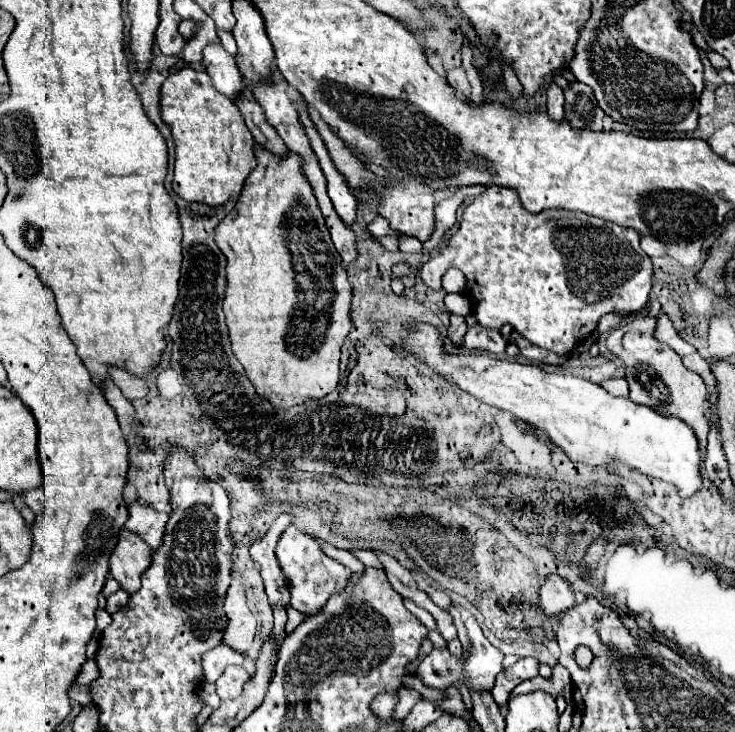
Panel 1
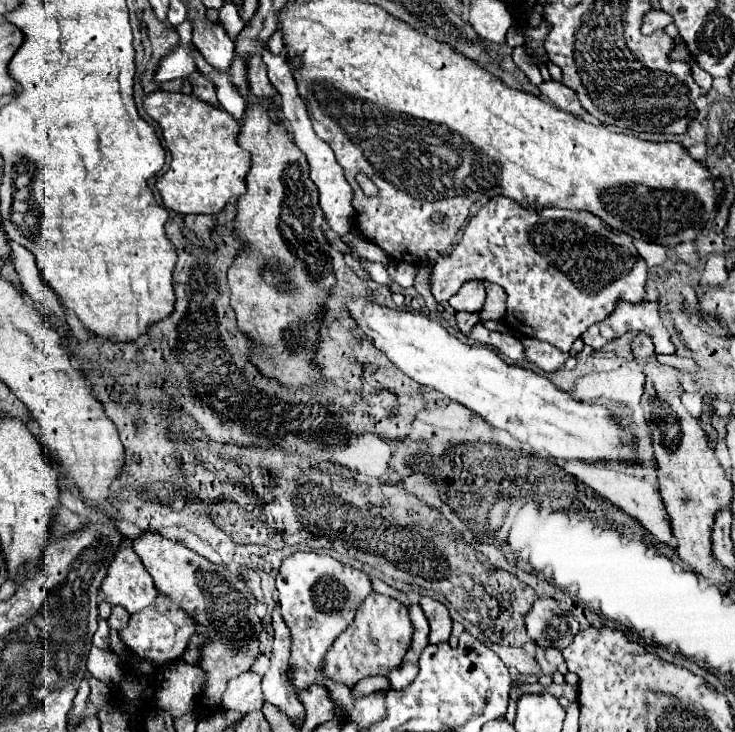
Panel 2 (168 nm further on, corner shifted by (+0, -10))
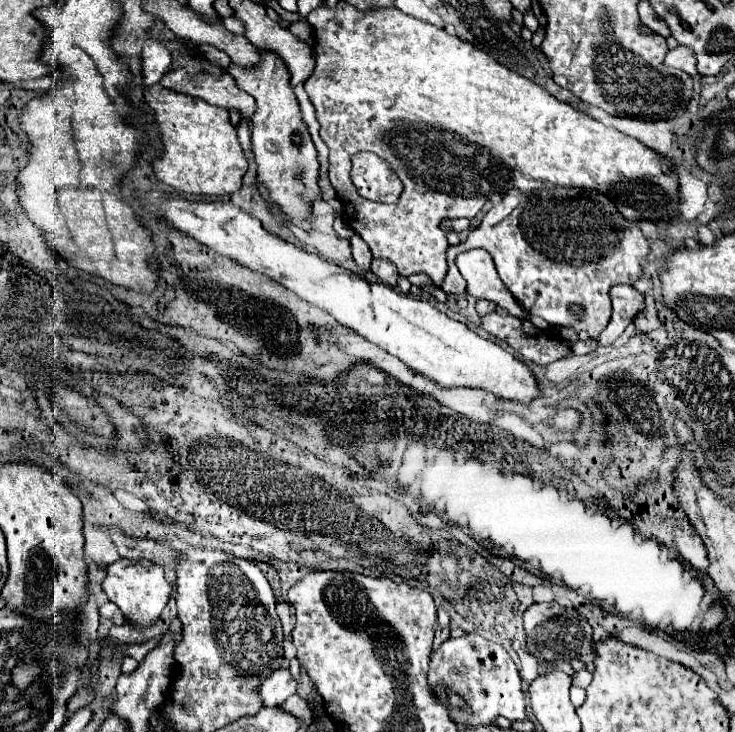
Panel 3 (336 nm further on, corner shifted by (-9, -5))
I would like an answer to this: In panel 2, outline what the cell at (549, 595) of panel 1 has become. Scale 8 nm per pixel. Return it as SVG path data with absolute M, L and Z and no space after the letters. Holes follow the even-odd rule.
M538 598L524 616L528 636L540 648L566 648L578 634L578 622L560 610L554 598Z

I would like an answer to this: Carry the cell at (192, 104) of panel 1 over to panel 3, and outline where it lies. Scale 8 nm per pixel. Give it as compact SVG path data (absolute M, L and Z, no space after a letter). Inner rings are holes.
M161 83L145 89L145 103L155 113L165 147L163 157L153 163L159 181L179 193L203 197L223 197L241 189L249 161L241 149L227 109L209 105L197 97L173 93Z

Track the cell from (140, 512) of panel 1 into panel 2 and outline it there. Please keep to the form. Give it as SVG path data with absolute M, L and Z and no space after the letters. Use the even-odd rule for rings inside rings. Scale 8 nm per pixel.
M144 532L138 540L134 540L134 552L152 574L158 592L172 598L184 612L192 614L196 624L204 628L202 636L206 642L200 650L198 662L198 666L204 670L204 688L196 710L214 712L214 708L222 708L220 702L226 682L248 672L252 662L260 656L258 634L262 632L262 620L256 614L256 598L240 576L202 558L180 542L166 540L158 532Z

